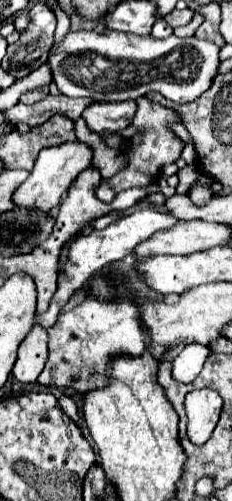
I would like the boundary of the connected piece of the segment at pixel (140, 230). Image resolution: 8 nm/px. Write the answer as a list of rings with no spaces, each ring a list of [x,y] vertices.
[[[141,209],[135,211],[129,217],[119,219],[117,223],[111,223],[109,227],[105,227],[103,231],[93,231],[87,237],[79,237],[71,247],[69,247],[69,259],[67,265],[63,267],[63,273],[59,275],[59,287],[57,293],[51,299],[49,311],[45,315],[37,315],[35,323],[41,323],[43,327],[51,327],[57,321],[57,315],[61,311],[61,307],[67,303],[67,299],[71,297],[73,291],[81,289],[99,269],[103,269],[105,265],[123,259],[125,255],[133,253],[133,249],[143,243],[145,239],[149,239],[149,235],[153,235],[155,231],[165,231],[169,227],[175,227],[179,219],[173,219],[173,215],[169,215],[169,211],[159,211],[159,209]]]

